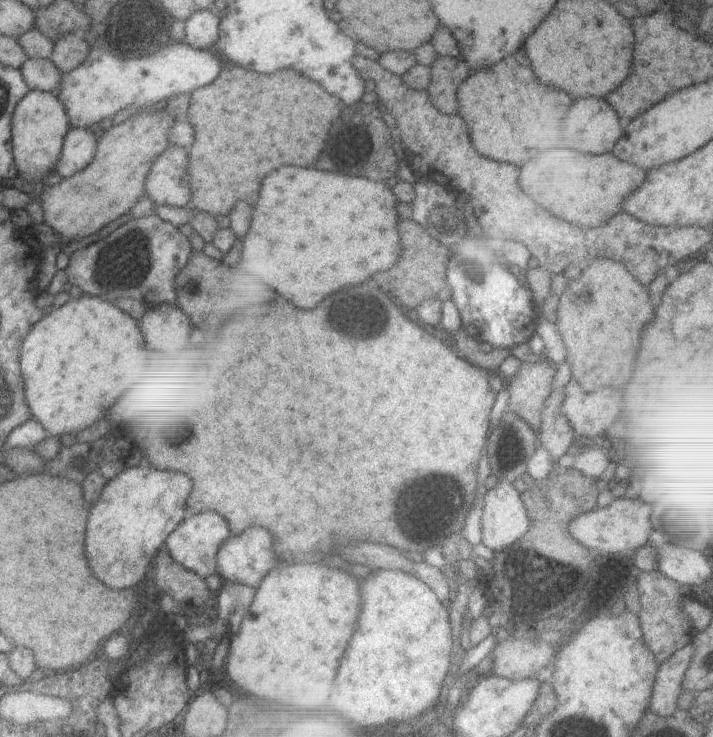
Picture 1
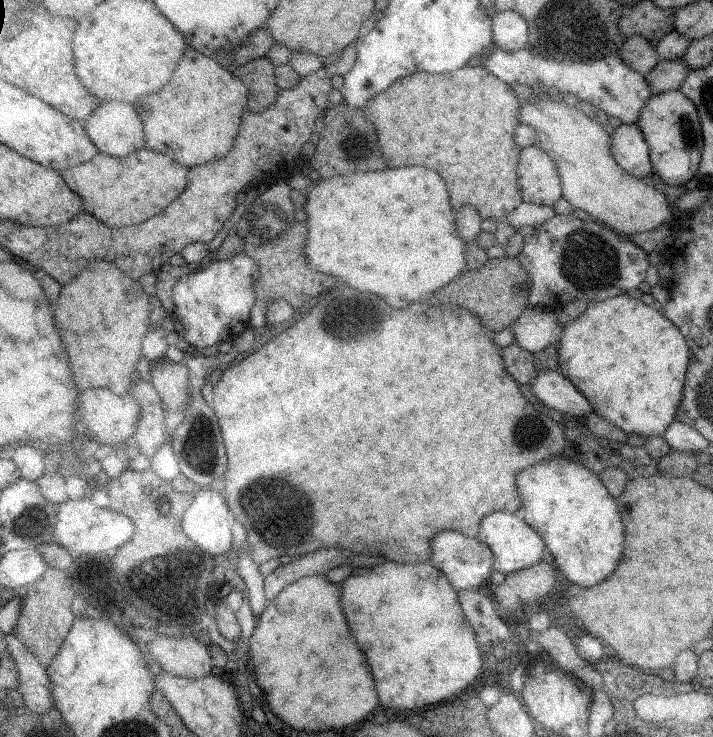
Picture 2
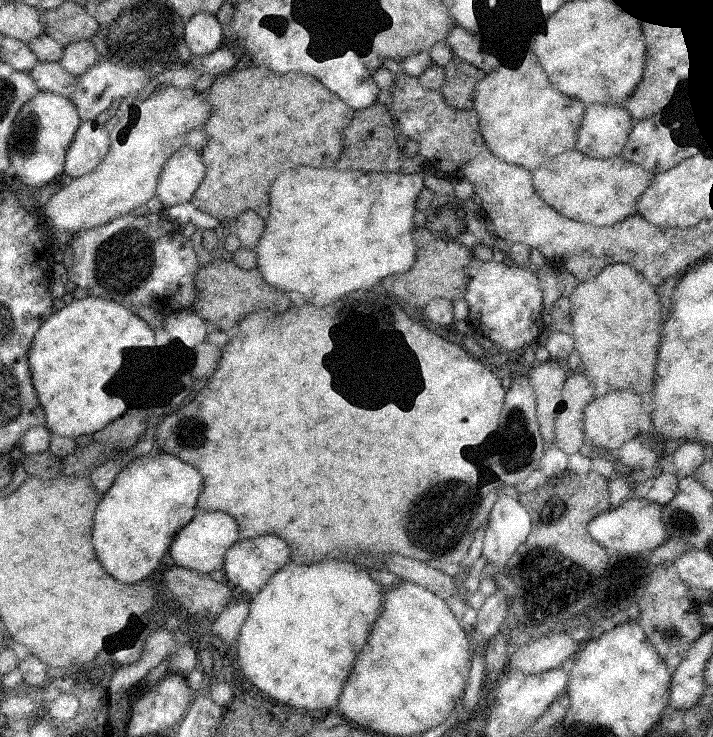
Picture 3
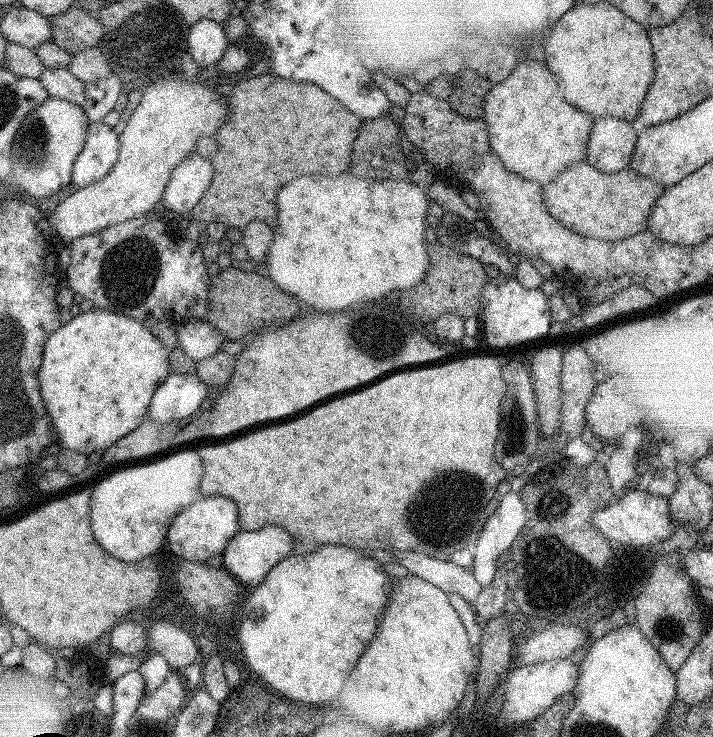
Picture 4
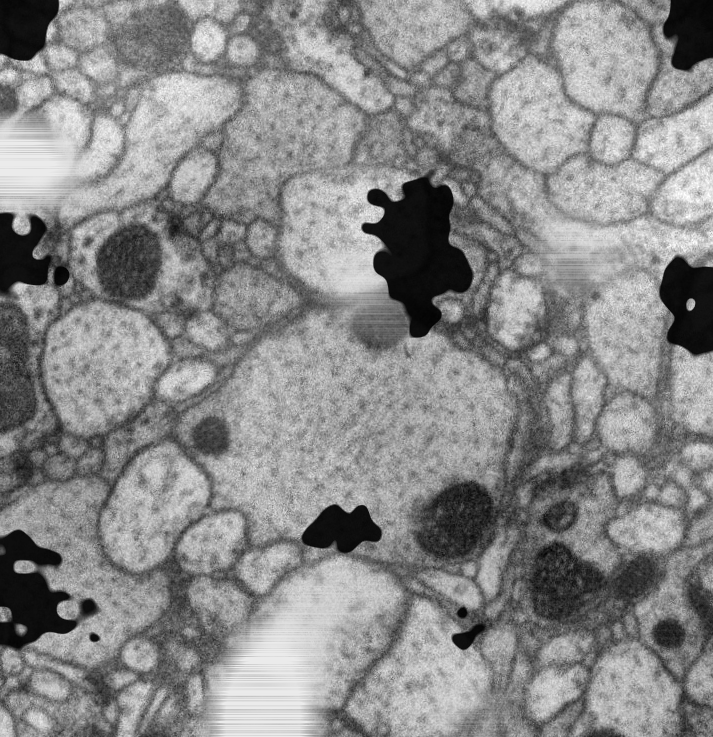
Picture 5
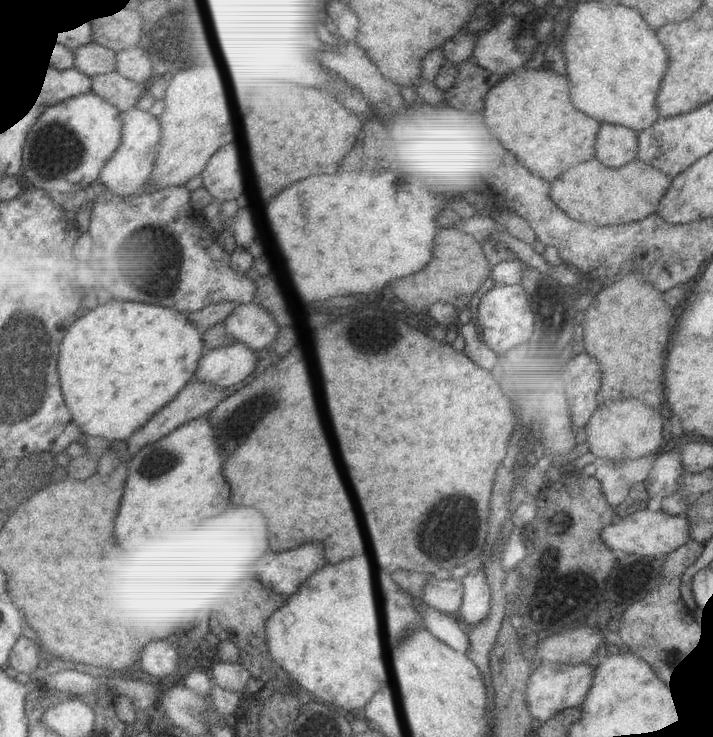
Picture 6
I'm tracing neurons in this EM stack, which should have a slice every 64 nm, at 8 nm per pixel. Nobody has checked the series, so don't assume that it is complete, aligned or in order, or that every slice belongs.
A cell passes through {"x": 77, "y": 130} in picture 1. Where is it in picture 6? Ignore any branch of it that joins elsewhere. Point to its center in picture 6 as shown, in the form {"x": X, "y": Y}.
{"x": 128, "y": 174}

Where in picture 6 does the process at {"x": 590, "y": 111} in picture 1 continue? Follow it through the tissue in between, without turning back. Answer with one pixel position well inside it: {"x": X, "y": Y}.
{"x": 618, "y": 147}

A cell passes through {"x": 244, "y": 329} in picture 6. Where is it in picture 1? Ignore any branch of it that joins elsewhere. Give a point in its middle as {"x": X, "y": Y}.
{"x": 166, "y": 328}

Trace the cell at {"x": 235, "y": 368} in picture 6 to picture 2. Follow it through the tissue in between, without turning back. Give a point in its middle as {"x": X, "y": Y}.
{"x": 554, "y": 391}

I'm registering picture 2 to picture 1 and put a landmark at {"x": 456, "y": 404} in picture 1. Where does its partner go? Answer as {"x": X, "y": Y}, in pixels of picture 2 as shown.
{"x": 256, "y": 404}

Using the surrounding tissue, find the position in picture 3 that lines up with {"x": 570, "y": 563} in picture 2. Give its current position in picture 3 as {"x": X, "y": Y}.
{"x": 142, "y": 563}

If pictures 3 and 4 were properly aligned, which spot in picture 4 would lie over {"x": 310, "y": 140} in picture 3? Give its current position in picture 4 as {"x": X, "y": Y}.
{"x": 312, "y": 148}

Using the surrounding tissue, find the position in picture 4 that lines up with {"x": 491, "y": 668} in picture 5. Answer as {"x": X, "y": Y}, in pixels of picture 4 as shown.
{"x": 488, "y": 659}

